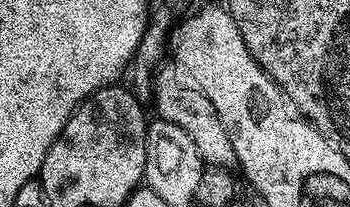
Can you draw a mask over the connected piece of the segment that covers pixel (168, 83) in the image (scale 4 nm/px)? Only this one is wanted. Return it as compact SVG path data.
M159 66L154 72L152 104L154 103L155 109L158 110L157 118L172 121L172 125L180 125L180 129L184 129L184 133L188 133L188 137L196 141L196 149L203 164L229 168L235 162L232 141L216 109L212 109L212 101L208 101L201 89L194 86L177 66L166 66Z

